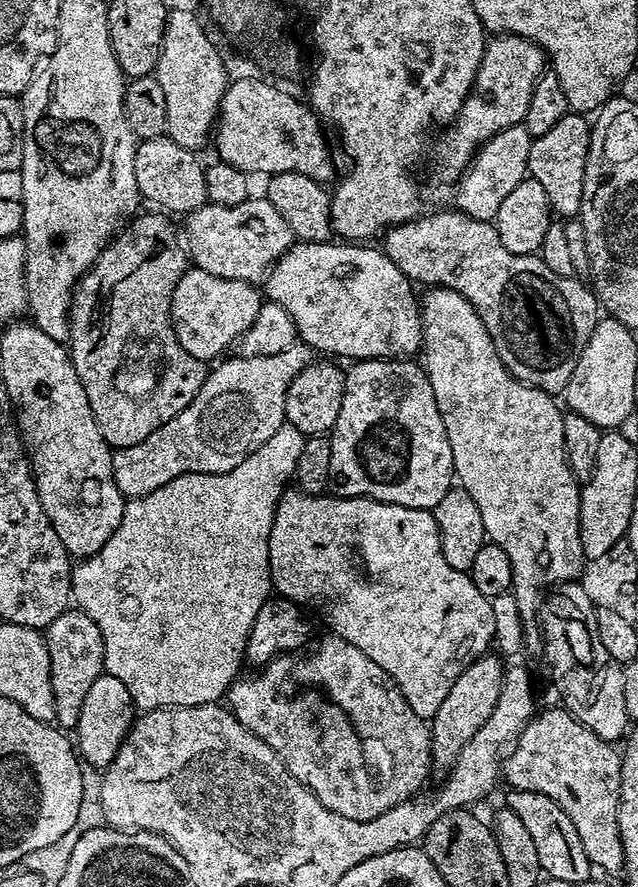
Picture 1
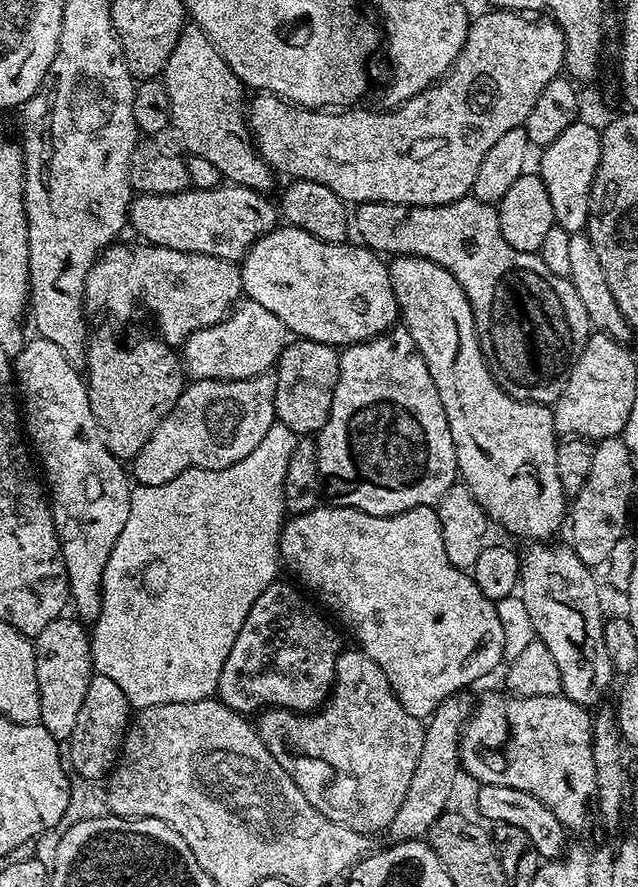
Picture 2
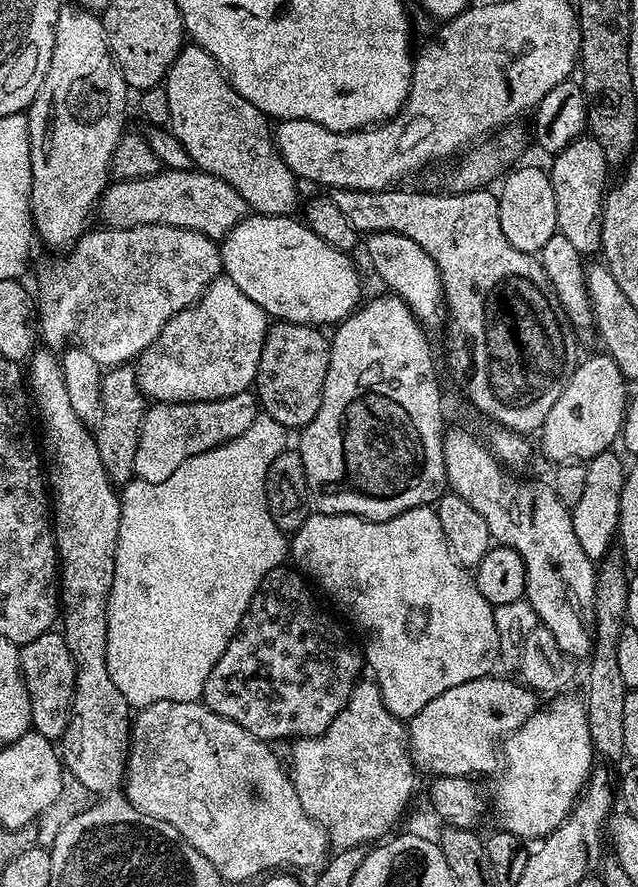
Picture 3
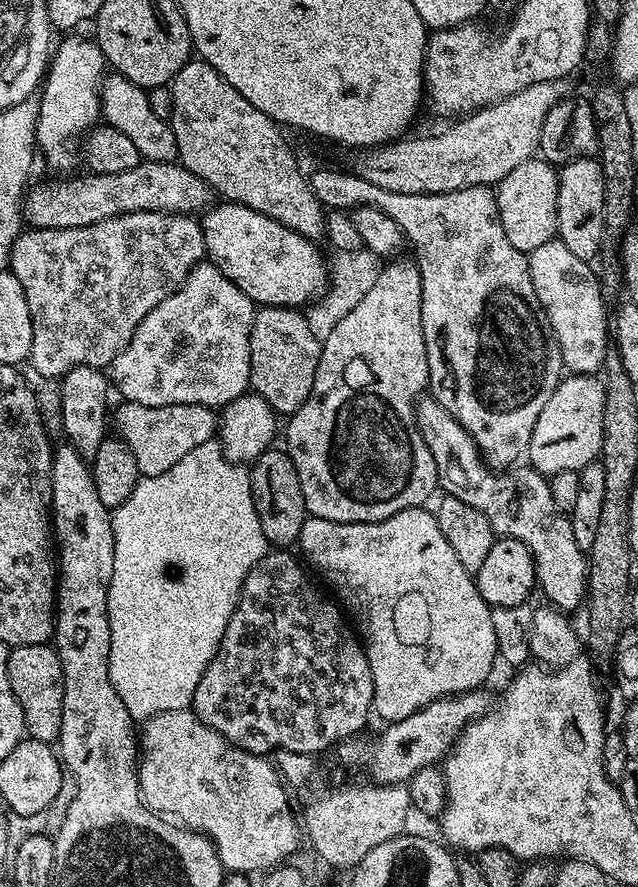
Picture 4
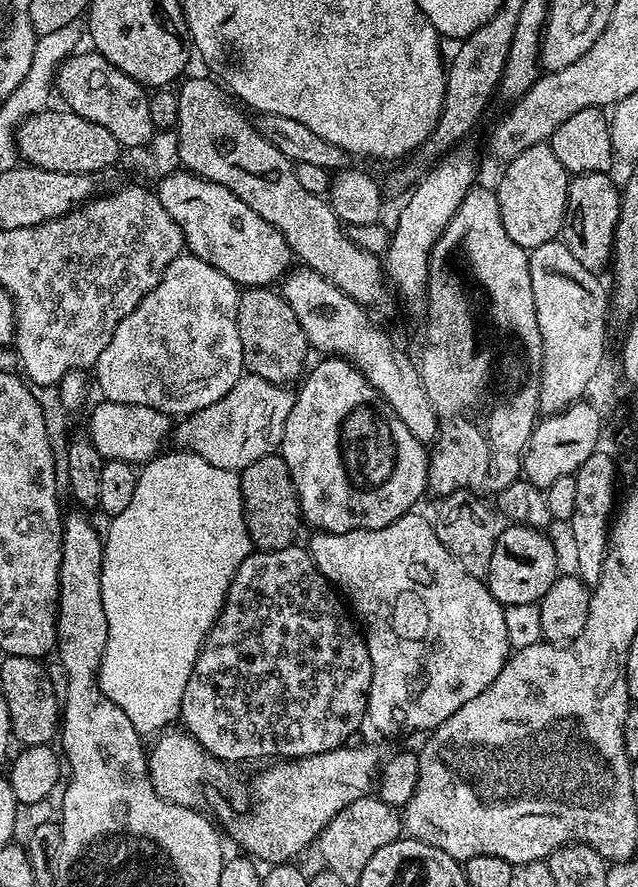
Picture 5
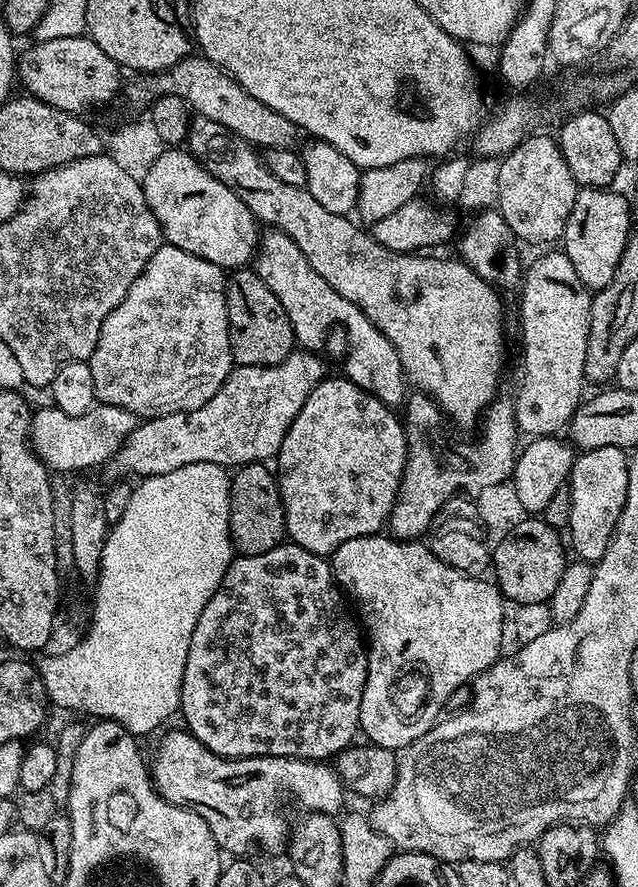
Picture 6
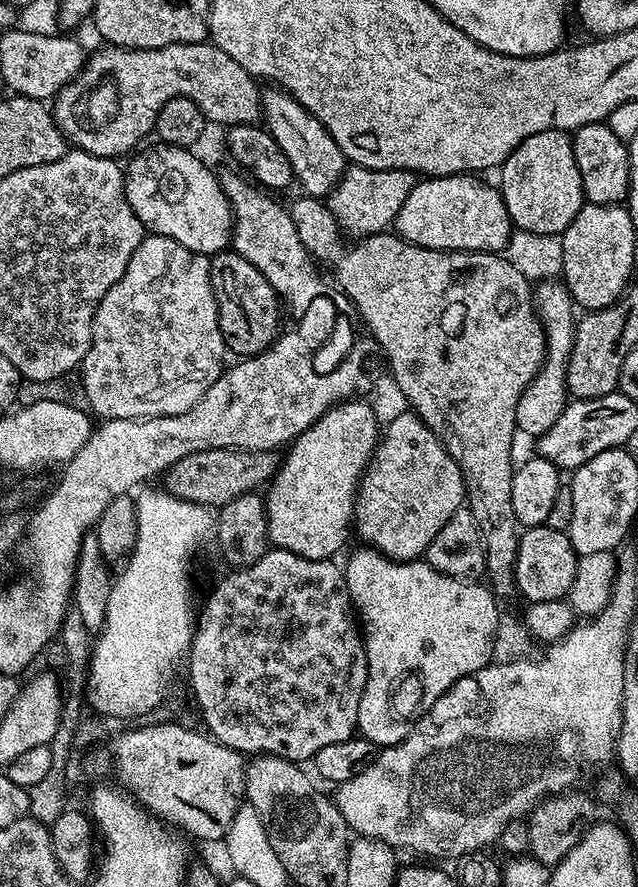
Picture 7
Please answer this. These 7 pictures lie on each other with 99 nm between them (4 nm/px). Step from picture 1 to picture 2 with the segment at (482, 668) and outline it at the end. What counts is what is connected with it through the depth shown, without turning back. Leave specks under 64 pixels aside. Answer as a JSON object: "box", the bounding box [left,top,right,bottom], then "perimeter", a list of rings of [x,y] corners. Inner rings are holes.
{"box":[386,692,474,843],"perimeter":[[[468,692],[456,693],[444,699],[428,718],[418,763],[410,778],[406,797],[398,808],[390,826],[386,830],[389,843],[417,840],[425,837],[427,832],[441,814],[449,807],[449,800],[456,786],[456,776],[460,774],[460,742],[472,715],[474,698]]]}

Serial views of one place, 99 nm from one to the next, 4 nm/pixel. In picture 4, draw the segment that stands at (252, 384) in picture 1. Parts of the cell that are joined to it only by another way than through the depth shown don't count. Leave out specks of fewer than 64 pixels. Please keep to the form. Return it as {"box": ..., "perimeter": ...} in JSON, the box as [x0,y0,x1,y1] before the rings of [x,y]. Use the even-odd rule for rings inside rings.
{"box":[114,403,218,476],"perimeter":[[[121,403],[121,408],[114,412],[114,428],[117,428],[119,439],[126,442],[126,446],[134,454],[134,462],[138,462],[138,470],[141,476],[157,476],[166,470],[170,470],[170,466],[174,466],[174,462],[182,462],[182,454],[190,454],[190,450],[194,450],[194,446],[202,446],[207,440],[213,439],[218,432],[218,416],[213,409],[206,406],[198,406],[197,404],[175,404],[174,406],[142,406],[141,404]]]}

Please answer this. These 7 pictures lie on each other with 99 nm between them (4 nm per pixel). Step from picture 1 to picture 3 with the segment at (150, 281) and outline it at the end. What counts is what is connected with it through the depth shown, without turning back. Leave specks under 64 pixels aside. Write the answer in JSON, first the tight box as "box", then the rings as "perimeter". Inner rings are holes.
{"box":[94,367,146,486],"perimeter":[[[109,367],[104,372],[100,402],[102,414],[99,422],[94,426],[98,458],[102,458],[102,466],[106,466],[106,474],[111,478],[113,484],[123,486],[134,476],[140,427],[146,411],[146,397],[136,384],[135,367]]]}

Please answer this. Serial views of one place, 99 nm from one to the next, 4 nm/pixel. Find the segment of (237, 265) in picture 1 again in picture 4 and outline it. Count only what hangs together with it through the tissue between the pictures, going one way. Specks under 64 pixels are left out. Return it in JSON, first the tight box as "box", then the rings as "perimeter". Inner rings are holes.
{"box":[22,160,213,228],"perimeter":[[[144,160],[130,170],[118,174],[84,174],[73,180],[52,180],[49,184],[33,183],[25,191],[22,216],[32,228],[77,228],[102,222],[131,212],[170,212],[200,214],[213,203],[213,189],[190,174],[179,162],[167,164]]]}

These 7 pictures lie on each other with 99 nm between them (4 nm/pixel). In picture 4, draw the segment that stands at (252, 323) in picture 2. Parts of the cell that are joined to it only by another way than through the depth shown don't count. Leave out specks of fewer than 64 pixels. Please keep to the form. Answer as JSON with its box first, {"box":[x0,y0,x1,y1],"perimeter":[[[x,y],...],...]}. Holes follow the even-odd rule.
{"box":[110,262,257,410],"perimeter":[[[201,262],[192,267],[190,274],[180,283],[180,288],[174,294],[170,294],[162,302],[158,302],[158,306],[154,306],[154,310],[150,310],[150,314],[146,314],[146,318],[142,318],[142,322],[138,322],[138,326],[134,330],[134,338],[130,338],[130,342],[117,356],[112,359],[110,365],[110,380],[118,391],[124,395],[123,399],[130,404],[141,404],[142,406],[174,406],[175,404],[197,404],[198,406],[206,406],[213,410],[223,409],[224,405],[234,402],[242,395],[249,391],[250,385],[250,330],[252,323],[256,317],[257,305],[242,290],[238,290],[238,286],[234,286],[234,282],[230,282],[230,278],[226,278],[226,274],[222,274],[222,270],[218,270],[214,265],[207,262]]]}

